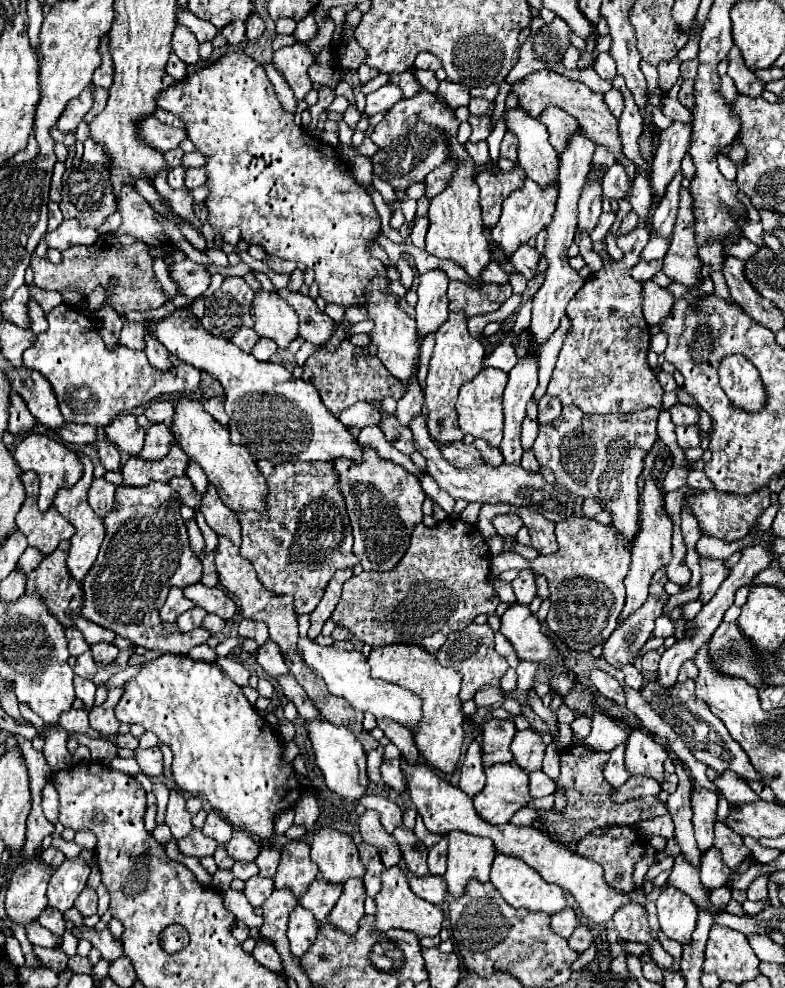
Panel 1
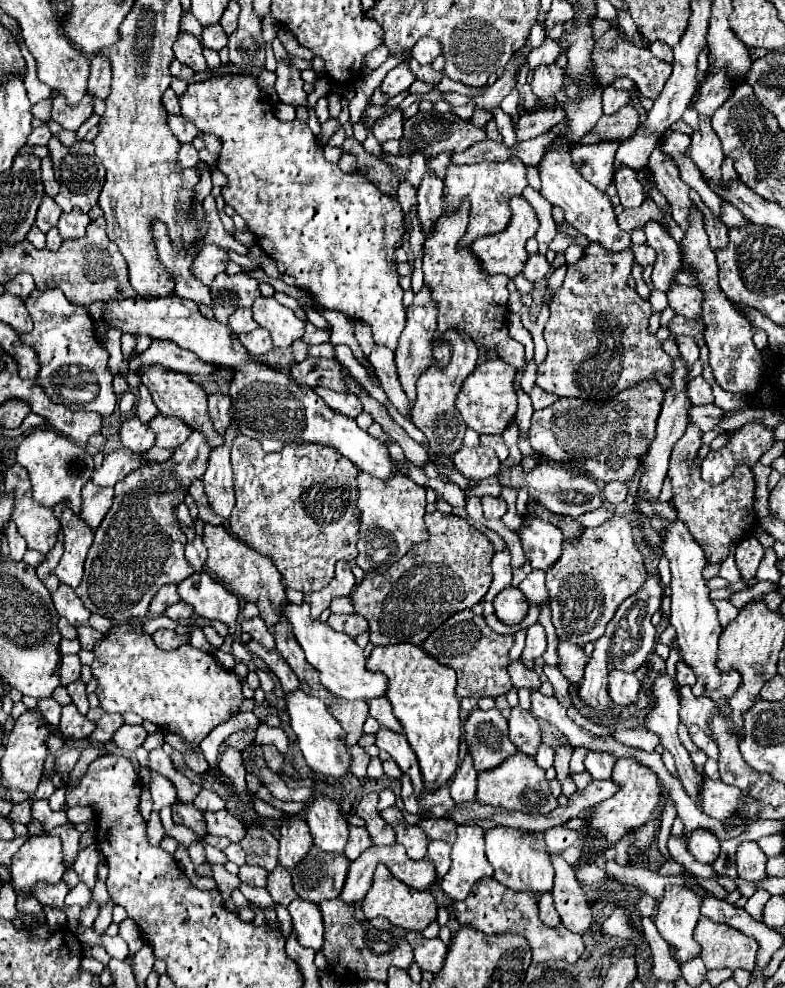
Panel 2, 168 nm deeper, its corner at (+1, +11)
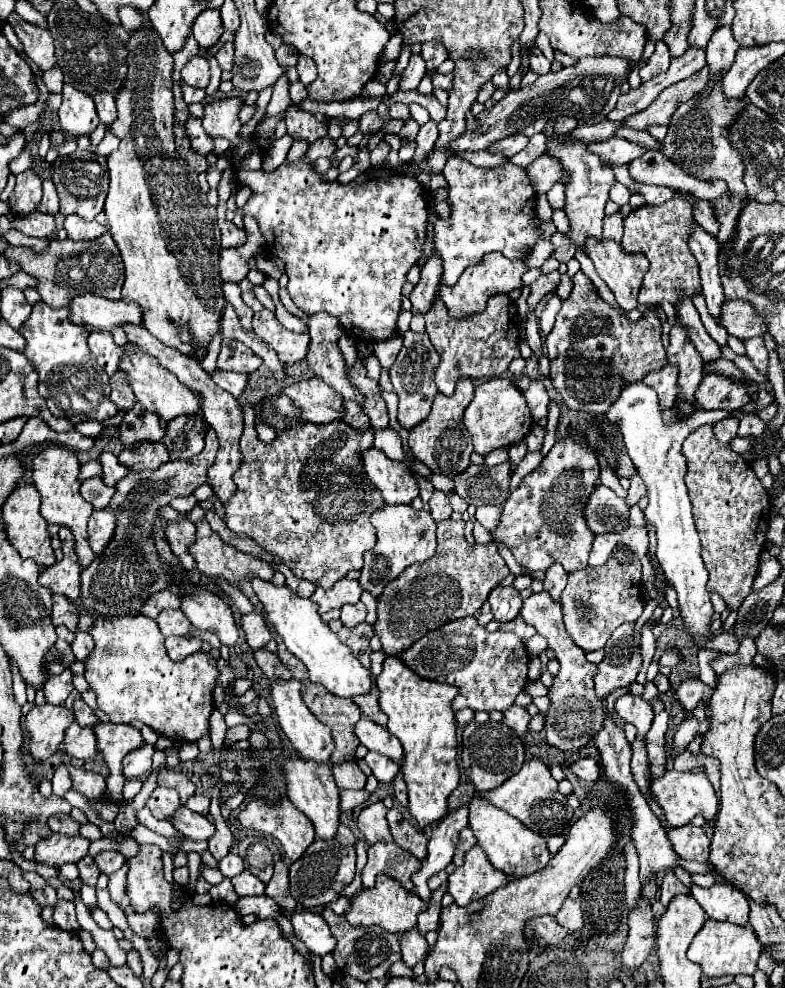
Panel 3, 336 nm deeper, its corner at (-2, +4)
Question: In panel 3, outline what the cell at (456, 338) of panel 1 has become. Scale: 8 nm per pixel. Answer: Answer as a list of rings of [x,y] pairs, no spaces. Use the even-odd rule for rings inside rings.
[[[460,378],[456,382],[456,392],[452,396],[436,394],[432,402],[432,412],[428,418],[424,418],[416,428],[410,430],[410,450],[418,460],[422,460],[432,472],[442,472],[444,476],[454,478],[456,474],[464,472],[470,464],[470,452],[472,452],[472,440],[468,436],[468,430],[462,424],[462,412],[470,404],[474,396],[474,382],[468,378]]]

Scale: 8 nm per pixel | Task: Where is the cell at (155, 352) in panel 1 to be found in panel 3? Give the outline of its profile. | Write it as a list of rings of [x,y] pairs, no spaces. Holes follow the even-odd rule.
[[[218,368],[214,372],[210,372],[210,378],[226,392],[230,392],[232,396],[240,396],[244,386],[246,386],[246,374],[238,374],[238,372],[220,372]]]

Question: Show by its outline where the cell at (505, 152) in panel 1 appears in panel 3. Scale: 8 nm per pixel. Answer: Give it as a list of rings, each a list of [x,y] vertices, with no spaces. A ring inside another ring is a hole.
[[[560,116],[558,118],[558,122],[554,124],[554,128],[556,128],[556,134],[560,134],[560,132],[570,132],[570,130],[574,130],[578,126],[578,120],[576,118],[570,118],[570,116]]]

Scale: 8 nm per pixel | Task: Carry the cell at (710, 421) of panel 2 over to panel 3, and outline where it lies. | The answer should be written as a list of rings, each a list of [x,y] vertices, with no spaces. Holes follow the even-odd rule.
[[[736,416],[718,420],[718,422],[714,424],[716,440],[720,440],[720,444],[730,444],[730,440],[732,440],[732,438],[736,436],[736,432],[738,432],[738,424],[740,424],[740,418],[736,418]]]

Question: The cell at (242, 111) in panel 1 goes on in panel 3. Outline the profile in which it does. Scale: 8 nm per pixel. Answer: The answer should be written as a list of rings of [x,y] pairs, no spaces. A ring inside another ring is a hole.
[[[226,98],[216,100],[204,106],[202,128],[212,138],[226,138],[232,144],[230,162],[236,170],[236,178],[240,184],[252,190],[248,202],[240,208],[244,214],[256,216],[260,224],[260,232],[268,246],[268,256],[280,258],[286,264],[288,274],[288,292],[294,304],[306,314],[314,316],[316,312],[328,312],[340,324],[358,334],[360,340],[380,342],[392,336],[398,336],[396,318],[400,314],[402,302],[402,284],[406,282],[406,274],[412,264],[422,256],[422,244],[426,236],[426,220],[428,220],[428,200],[424,196],[422,186],[410,174],[396,172],[392,168],[368,168],[356,180],[348,184],[328,182],[320,172],[314,170],[314,164],[306,162],[306,156],[288,164],[284,162],[280,168],[266,172],[262,166],[262,156],[266,152],[258,142],[258,132],[254,130],[248,138],[240,136],[242,122],[238,118],[240,108],[244,106],[242,98]]]

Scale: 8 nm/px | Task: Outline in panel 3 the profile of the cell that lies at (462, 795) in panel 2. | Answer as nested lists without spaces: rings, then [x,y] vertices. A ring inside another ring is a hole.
[[[468,802],[460,804],[458,810],[446,814],[442,818],[440,826],[430,832],[428,856],[422,862],[422,868],[412,876],[414,890],[422,900],[428,900],[430,894],[432,894],[426,880],[432,874],[444,870],[452,862],[454,848],[456,848],[456,842],[458,842],[458,834],[464,826],[468,826]]]

